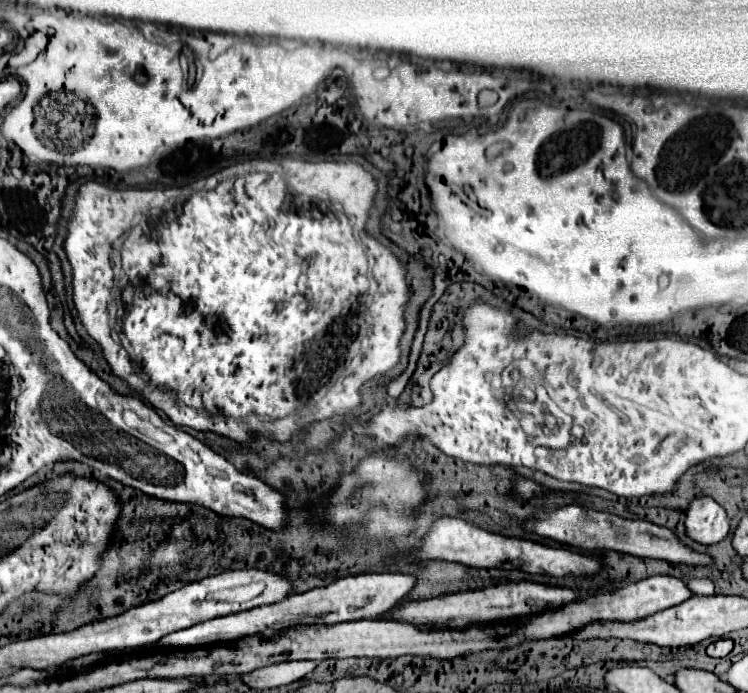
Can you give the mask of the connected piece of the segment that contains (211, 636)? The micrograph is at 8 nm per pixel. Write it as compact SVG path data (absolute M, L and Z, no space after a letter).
M360 574L360 576L346 576L340 578L324 588L312 588L308 592L302 594L294 594L290 598L284 598L276 604L270 606L258 606L254 610L246 610L246 612L238 612L238 614L230 614L230 616L220 616L220 618L212 618L200 624L194 624L186 630L174 632L162 640L158 640L158 644L148 644L148 646L158 646L158 648L196 648L196 646L208 646L208 644L216 644L216 642L226 642L226 640L238 640L244 638L246 634L272 634L276 630L286 630L292 626L306 626L306 624L334 624L334 622L344 622L344 620L360 620L360 618L376 618L384 612L388 612L400 598L404 598L416 584L414 576L408 574Z

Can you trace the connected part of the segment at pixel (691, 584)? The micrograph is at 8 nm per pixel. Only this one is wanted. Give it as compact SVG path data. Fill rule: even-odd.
M708 578L688 580L686 586L688 586L688 590L692 590L692 594L696 594L696 596L710 596L710 594L714 594L714 584L712 584Z

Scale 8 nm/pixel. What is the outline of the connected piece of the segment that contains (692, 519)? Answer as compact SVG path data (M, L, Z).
M710 496L690 502L684 518L686 536L698 544L716 544L730 532L730 520L724 508Z

